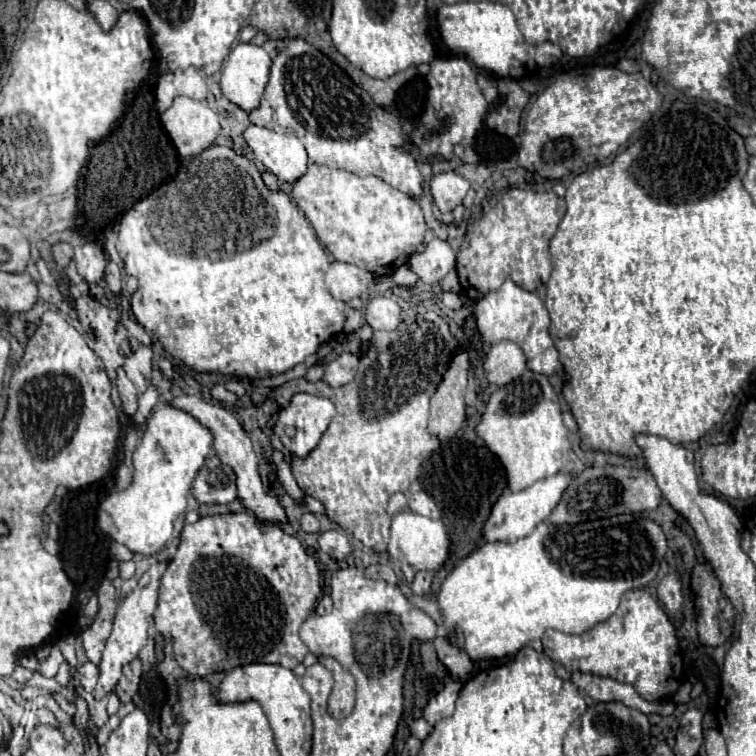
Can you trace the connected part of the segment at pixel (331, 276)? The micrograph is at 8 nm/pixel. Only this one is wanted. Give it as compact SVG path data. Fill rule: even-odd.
M332 262L330 270L326 272L326 288L328 292L342 302L348 302L356 296L362 296L374 280L374 274L368 270L360 270L354 264L346 262Z

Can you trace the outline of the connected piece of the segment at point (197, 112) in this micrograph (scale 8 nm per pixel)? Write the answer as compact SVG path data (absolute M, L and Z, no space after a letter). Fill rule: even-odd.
M178 96L160 118L183 158L198 156L204 148L214 144L220 132L218 116L210 110L206 100Z

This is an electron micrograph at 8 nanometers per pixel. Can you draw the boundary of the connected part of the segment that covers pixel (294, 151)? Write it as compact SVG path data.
M250 126L244 138L256 158L278 176L280 182L294 184L306 172L308 156L304 144L296 136L276 134L262 126Z

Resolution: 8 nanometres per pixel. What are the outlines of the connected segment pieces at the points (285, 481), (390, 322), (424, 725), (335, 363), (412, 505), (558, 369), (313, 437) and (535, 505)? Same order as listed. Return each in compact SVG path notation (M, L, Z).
M272 450L272 462L274 462L274 468L276 468L276 476L278 476L278 480L282 482L284 490L286 490L294 500L302 502L304 494L302 494L302 490L298 488L298 484L296 484L294 476L292 476L290 462L286 460L286 456L284 456L280 450Z
M376 296L364 310L366 322L374 330L396 330L400 324L400 306L390 296Z
M424 718L414 720L414 724L412 724L412 728L410 728L412 736L414 736L414 738L418 738L418 740L426 740L426 736L430 734L430 730L432 730L432 726L430 726Z
M342 352L324 366L324 378L322 380L332 388L344 386L344 384L354 380L356 370L358 370L358 356L350 354L350 352Z
M414 492L410 498L408 498L408 508L416 514L422 514L422 516L428 516L428 518L440 518L442 512L440 508L434 504L434 498L426 492Z
M508 278L500 286L500 290L486 294L484 298L480 298L474 304L474 316L476 316L478 330L480 330L486 344L512 340L524 350L530 370L540 372L540 374L558 374L558 376L566 378L562 374L562 364L558 360L558 350L554 348L554 342L548 334L548 324L550 324L548 310L544 306L544 302L538 298L538 294L524 290L522 286L518 286L516 282L512 282Z
M294 394L290 404L280 410L280 416L274 424L274 434L290 450L292 456L302 458L316 448L316 444L320 442L324 430L328 428L330 420L334 416L336 416L336 408L328 398L320 398L320 396L312 396L312 394Z
M556 474L544 480L538 480L520 492L504 492L492 506L492 512L484 524L484 540L486 542L514 542L532 534L532 530L540 522L544 522L554 510L554 506L560 502L560 496L566 490L568 482L570 482L570 476Z

